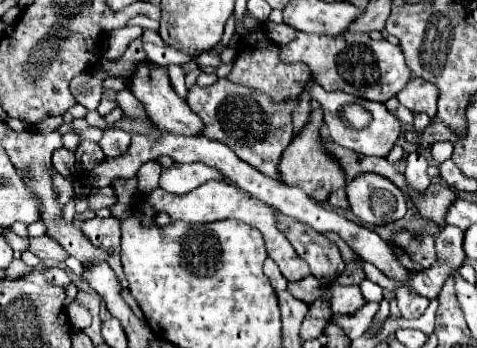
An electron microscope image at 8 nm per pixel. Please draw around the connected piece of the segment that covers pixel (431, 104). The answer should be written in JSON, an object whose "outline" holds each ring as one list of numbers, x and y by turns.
{"outline":[[413,77,401,91,399,91,399,103,411,109,411,113,427,113,429,117,435,117,437,113,437,99,439,89,435,89,433,83,427,83,419,77]]}

